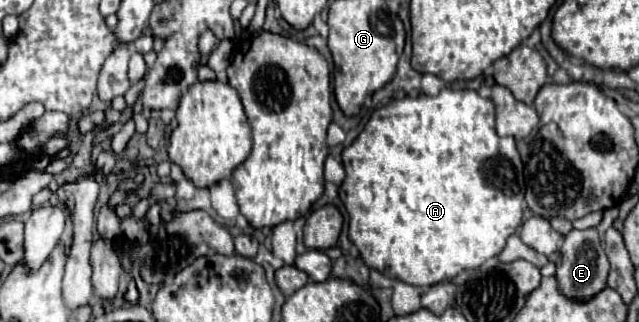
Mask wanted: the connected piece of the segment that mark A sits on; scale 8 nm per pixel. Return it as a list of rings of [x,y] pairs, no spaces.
[[[441,89],[439,95],[419,95],[419,97],[405,97],[405,99],[393,99],[389,105],[377,109],[365,129],[359,133],[359,137],[343,149],[343,167],[347,171],[345,181],[339,187],[339,197],[345,203],[345,209],[349,213],[349,239],[359,249],[363,261],[371,267],[381,271],[385,277],[417,285],[417,287],[431,287],[441,281],[449,281],[457,273],[465,269],[477,269],[491,257],[497,257],[509,235],[517,231],[517,227],[523,221],[523,201],[525,201],[525,179],[523,179],[523,163],[515,145],[513,137],[499,137],[495,131],[495,105],[491,99],[481,97],[473,89]]]

